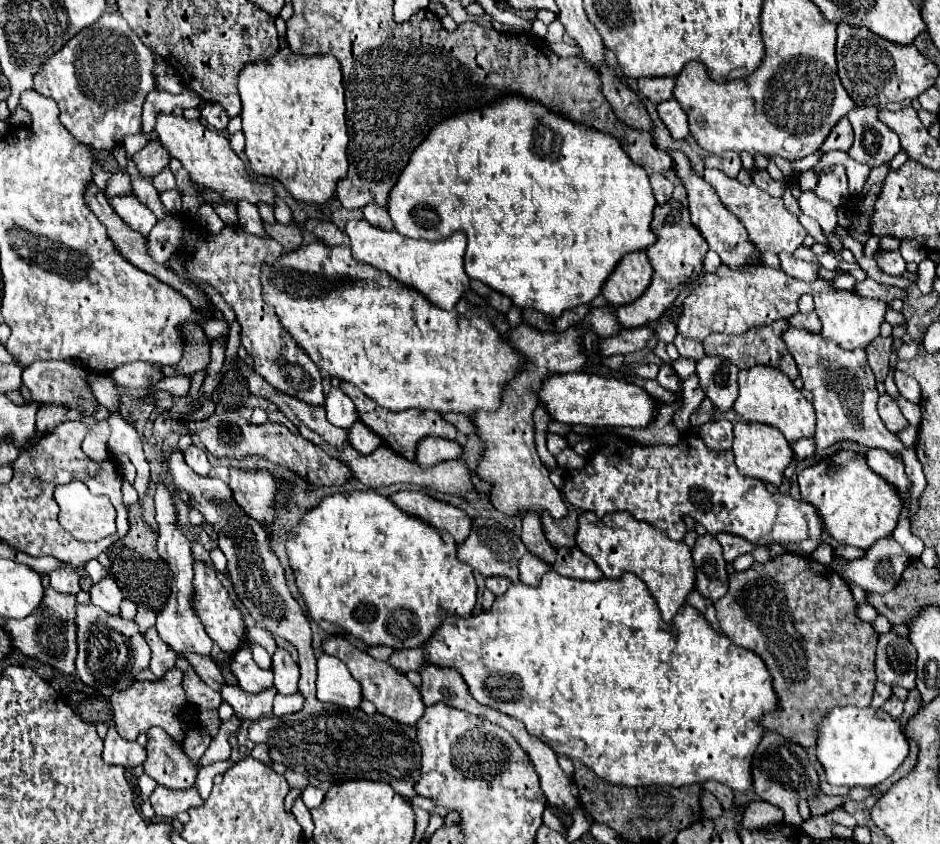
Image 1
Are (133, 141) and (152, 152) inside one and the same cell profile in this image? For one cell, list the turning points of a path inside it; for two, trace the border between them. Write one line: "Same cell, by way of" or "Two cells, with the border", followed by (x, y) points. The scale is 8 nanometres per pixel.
Two cells, with the border (131, 157), (134, 156), (134, 154), (137, 154), (150, 140), (157, 139)

